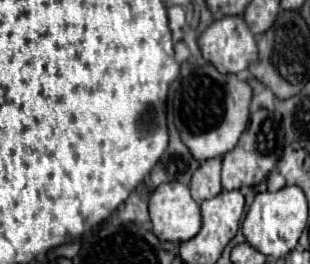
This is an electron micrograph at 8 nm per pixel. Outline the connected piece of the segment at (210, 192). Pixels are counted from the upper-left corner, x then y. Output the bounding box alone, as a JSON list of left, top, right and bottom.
[191,157,221,203]

